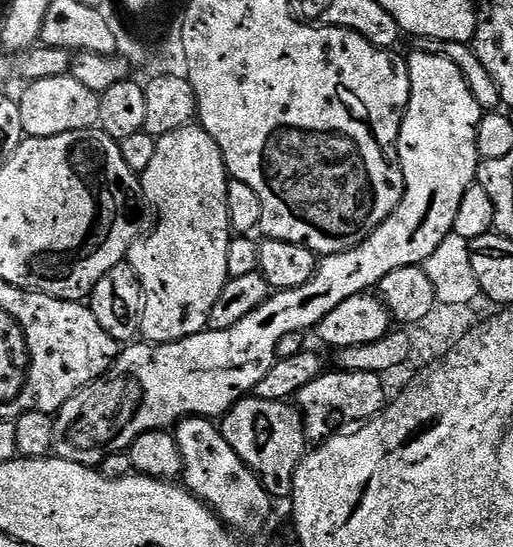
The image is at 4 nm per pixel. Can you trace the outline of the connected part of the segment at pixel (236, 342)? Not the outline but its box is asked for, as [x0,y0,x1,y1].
[54,51,482,467]

